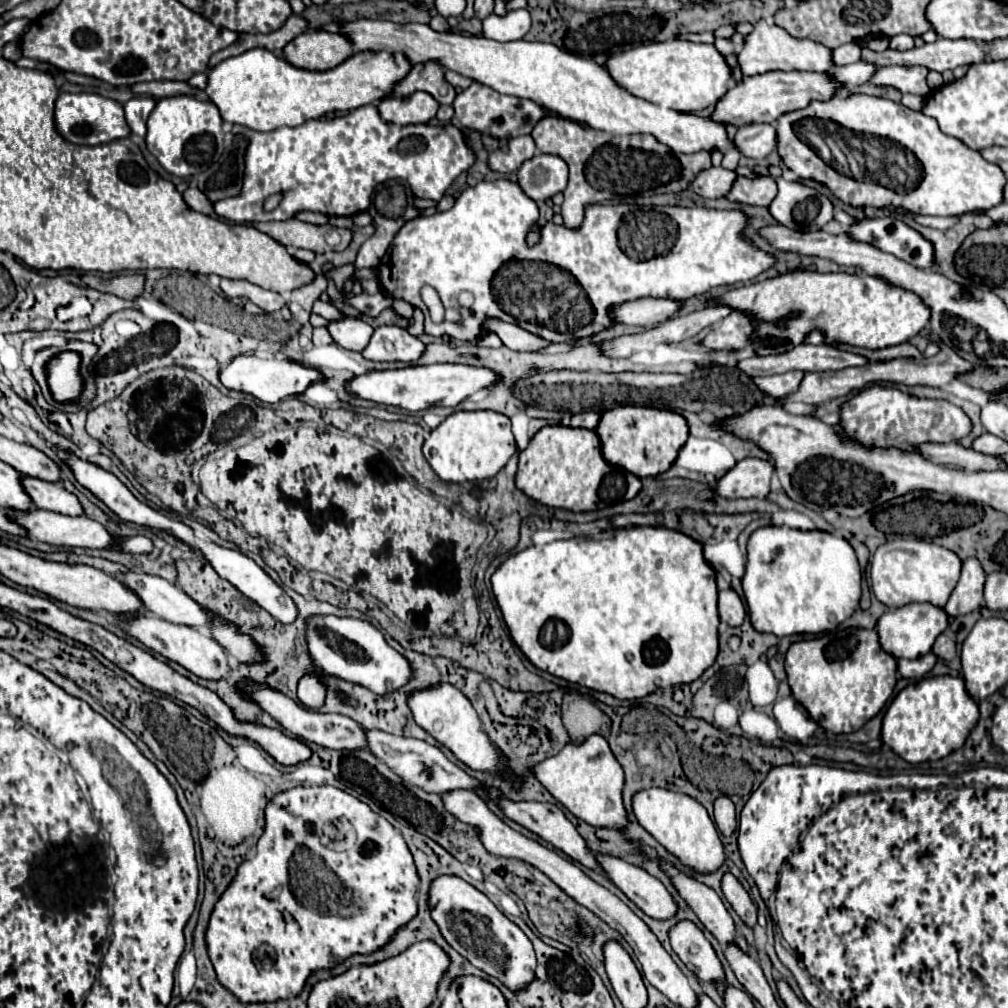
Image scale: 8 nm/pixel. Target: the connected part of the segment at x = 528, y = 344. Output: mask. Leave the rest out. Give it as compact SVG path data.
M488 320L484 328L488 332L498 334L502 338L504 346L518 350L518 352L540 352L552 344L548 340L542 340L540 336L534 336L532 332L526 332L524 328L520 328L516 324L508 324L502 320Z

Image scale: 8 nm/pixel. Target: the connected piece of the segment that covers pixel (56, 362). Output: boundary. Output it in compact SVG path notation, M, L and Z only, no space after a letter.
M62 350L46 362L46 382L56 402L78 402L82 394L80 362L80 354L72 350Z

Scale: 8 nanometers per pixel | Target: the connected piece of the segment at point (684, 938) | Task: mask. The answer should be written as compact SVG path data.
M682 920L670 928L668 936L672 950L686 964L686 968L692 970L700 980L716 982L718 992L722 994L728 986L724 980L724 970L720 960L716 958L712 944L706 940L702 930L694 922Z

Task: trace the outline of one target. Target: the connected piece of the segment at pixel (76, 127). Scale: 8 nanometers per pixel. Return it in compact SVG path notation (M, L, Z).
M60 92L54 104L54 124L60 136L72 144L98 146L130 136L130 128L124 120L122 104L93 92Z

